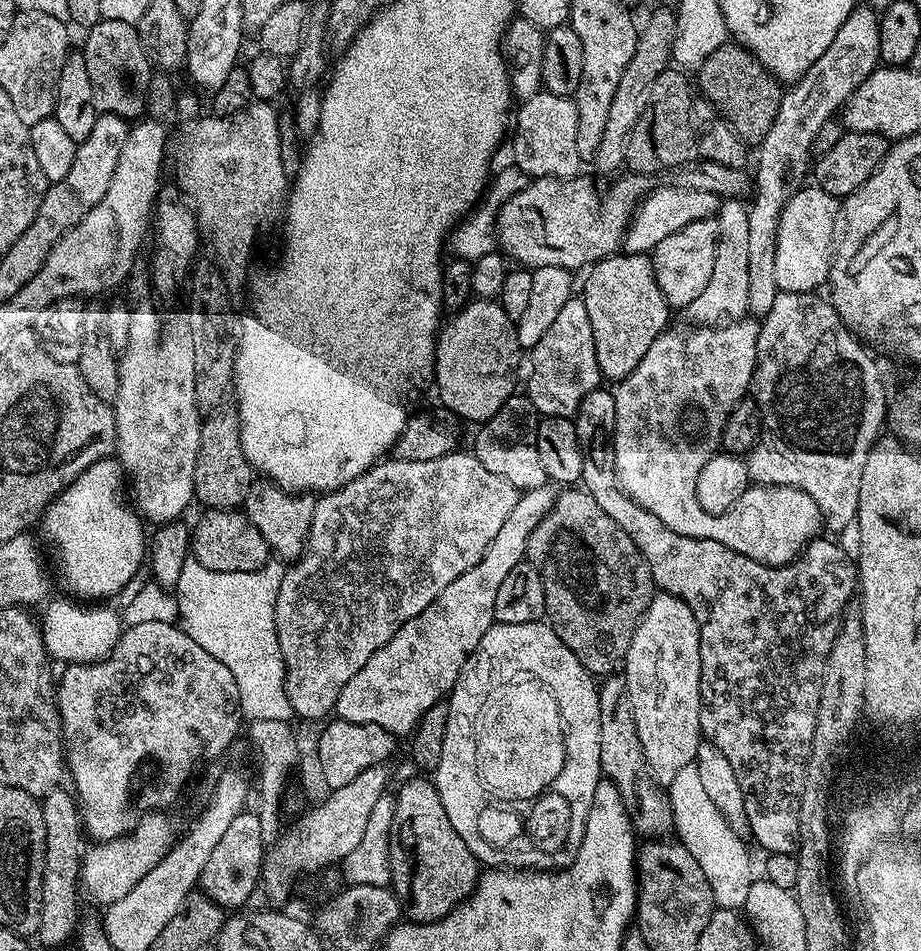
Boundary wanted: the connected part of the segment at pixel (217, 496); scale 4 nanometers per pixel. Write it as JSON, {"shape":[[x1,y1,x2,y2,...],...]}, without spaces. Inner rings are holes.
{"shape":[[217,410,207,415,200,425,200,445,194,466,194,486,195,499,201,500,205,509,239,509,254,483,254,469,248,465,246,454,242,454,240,418,235,411,224,411]]}

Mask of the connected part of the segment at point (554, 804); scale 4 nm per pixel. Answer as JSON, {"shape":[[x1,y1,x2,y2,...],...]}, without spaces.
{"shape":[[522,622,521,624,493,623,492,628,486,630,486,634,482,634,482,642,478,642,478,646,470,654,466,666,462,666,458,682,452,687,446,703,448,706,446,742,442,742,442,762,438,762,436,767,434,783,438,790,438,798,442,798,442,806,446,810,446,818,450,818,450,826,454,826,454,830,458,830,458,838,462,838,462,842,466,842,466,846,470,846,470,850,476,855,476,859,484,866,506,868,509,870,559,870,569,868,582,846,582,838,586,830,586,818,590,814,590,802,594,802,594,790,599,786,602,779,600,770,600,690,592,673,585,670,582,662,578,662,578,658,574,658,570,646,566,646,566,642,562,642,562,638,558,638,558,634,554,634,551,624,547,622]]}

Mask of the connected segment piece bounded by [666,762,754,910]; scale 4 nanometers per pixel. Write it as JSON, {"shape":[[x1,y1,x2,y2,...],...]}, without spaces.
{"shape":[[695,762,682,766,678,774,666,785,668,800,672,804,672,823,679,843,690,850,694,862,702,866,702,874,706,874,706,882,710,882,710,890,716,899,716,908,743,909,746,896,754,881,752,860,748,857,745,837,739,836,722,818,718,806,704,796,702,782,698,779,698,766]]}

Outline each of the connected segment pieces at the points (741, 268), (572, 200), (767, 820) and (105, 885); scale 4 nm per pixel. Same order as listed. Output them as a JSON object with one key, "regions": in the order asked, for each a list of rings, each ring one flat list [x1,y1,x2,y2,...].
{"regions":[[[728,198,721,203,714,219,718,226,718,242,714,254,714,270,706,290,690,302,686,309,696,326,715,326,721,322,741,319,749,311,749,205,740,198]],[[584,174,566,180,556,176,533,179,499,209,495,223,499,247,520,263,517,265,532,270,544,266,584,270,608,256,617,255,638,202,650,191,650,180,639,174,624,174,616,179,611,181,612,189,604,197,600,197,599,190]],[[598,387,588,394,580,403,580,408,574,417,574,423,578,430,578,442,582,446,582,474,580,475,582,487,590,494,590,498,594,498,594,502,598,502,598,506,602,506,602,510,606,510,606,515,614,518,614,522,618,522,618,526,622,526,622,530,626,530,626,534,630,534,630,542,634,542,634,546,638,546,642,558,646,558,646,562,650,566,653,585,659,591,669,592,671,596,682,598,682,602,686,602,686,606,690,606,690,610,698,622,698,634,700,635,700,730,703,739,714,745,726,757,726,762,730,762,730,766,738,778,738,786,742,786,742,798,746,806,746,818,751,839,756,839,765,848,765,853,793,854,800,847,798,810,800,809,800,795,804,789,804,779,808,773,808,760,812,756,812,739,814,738,814,726,820,701,820,679,824,673,824,663,828,657,828,651,834,642,836,631,840,629,840,621,849,607,849,605,847,606,848,599,851,596,853,599,854,585,858,580,857,573,854,571,853,557,851,560,838,545,831,544,830,541,824,540,825,538,817,538,809,543,791,569,791,571,793,570,792,580,796,584,776,584,776,579,782,575,781,569,770,568,767,564,754,562,750,558,730,550,730,546,722,546,722,542,690,538,686,534,678,534,674,530,670,530,670,526,666,526,666,522,661,522,655,514,642,510,642,506,638,506,638,502,631,500,616,480,616,455,614,454,616,397,609,389,607,392,606,388]],[[149,814,140,820,140,825,126,836,120,836,117,840,105,840,97,843,96,848,89,847,84,854,84,864,80,867,79,883,88,891,88,896,99,906,107,906,118,902,118,898,126,898,130,890,158,862,174,843,172,836,172,824,164,814]]]}

